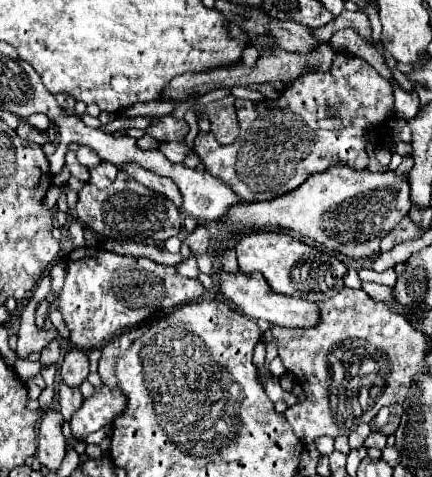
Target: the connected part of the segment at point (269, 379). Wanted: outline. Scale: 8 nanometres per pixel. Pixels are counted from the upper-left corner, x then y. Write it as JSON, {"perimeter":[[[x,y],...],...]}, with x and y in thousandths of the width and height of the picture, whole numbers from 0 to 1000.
{"perimeter":[[[606,778],[600,780],[600,788],[606,797],[618,832],[632,845],[639,845],[646,839],[657,839],[667,853],[692,847],[692,834],[683,832],[671,822],[657,820],[648,809],[646,795],[632,788],[627,780]]]}

